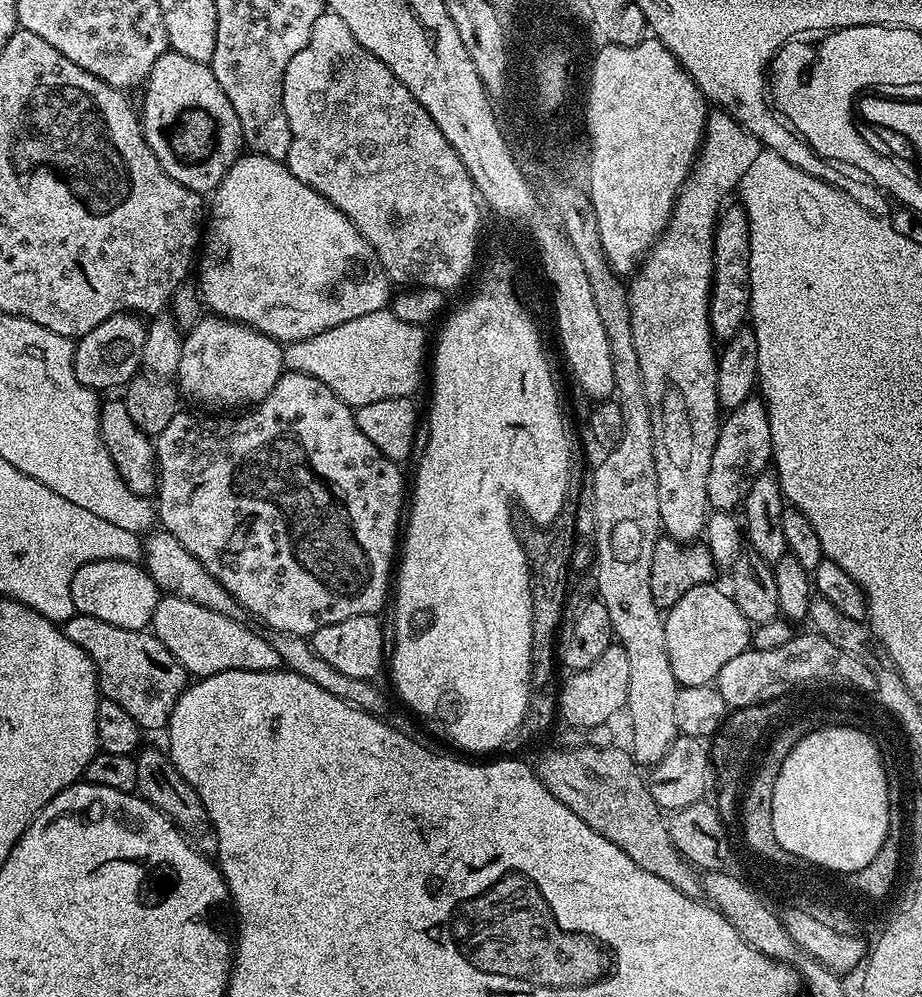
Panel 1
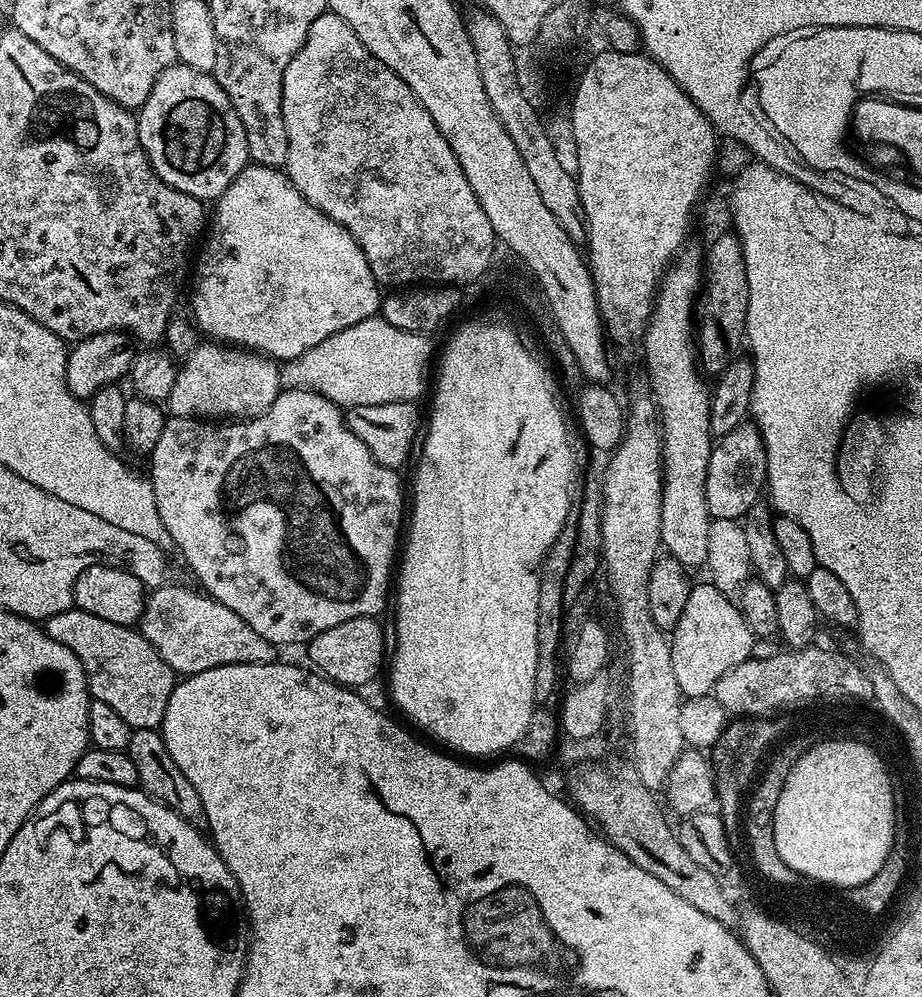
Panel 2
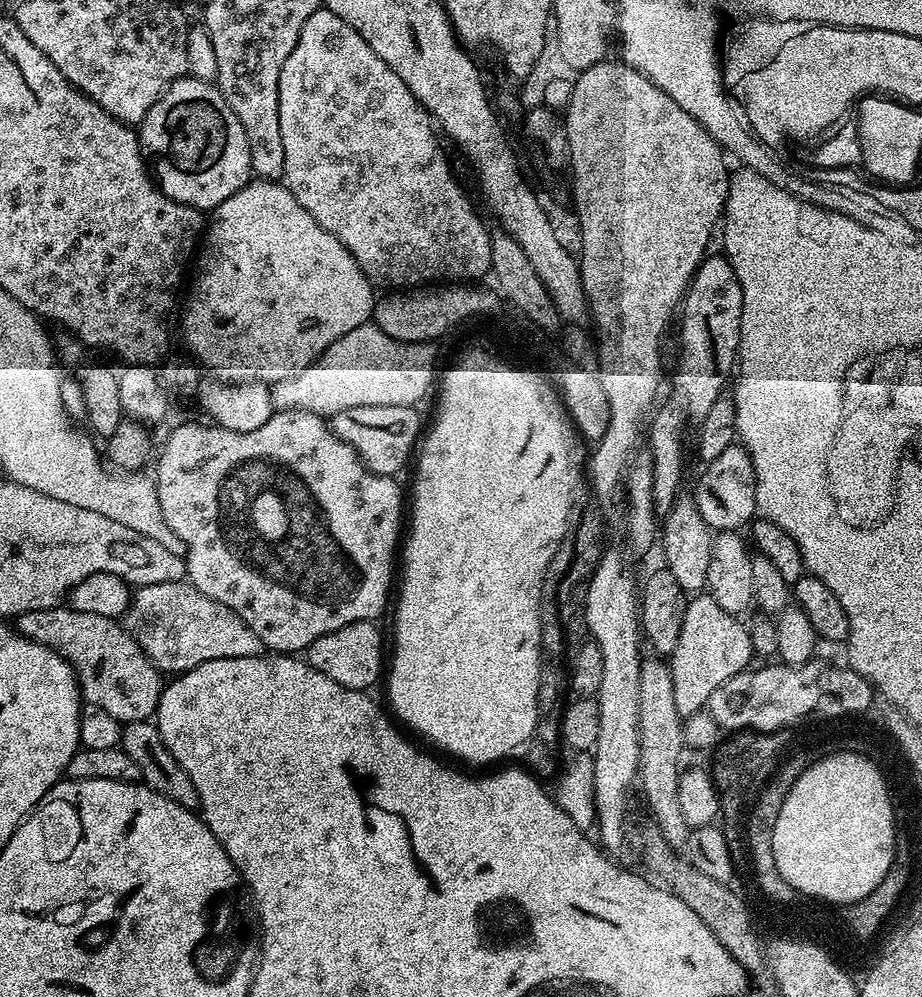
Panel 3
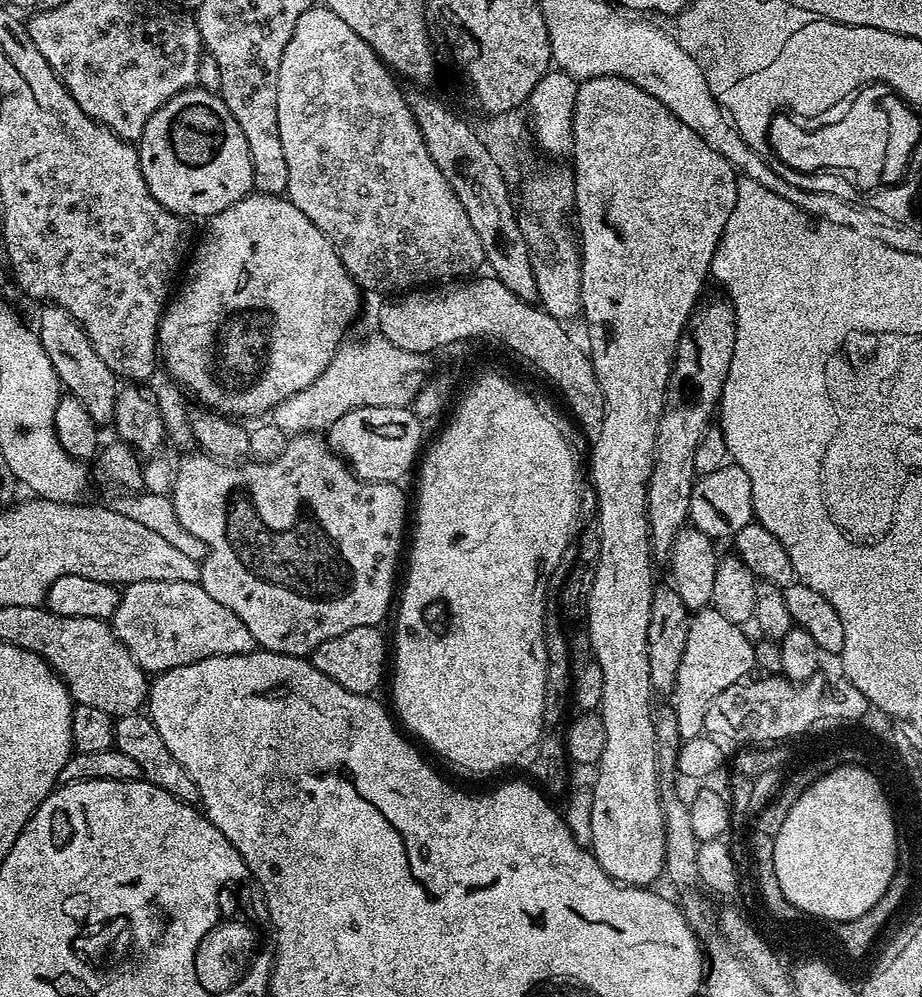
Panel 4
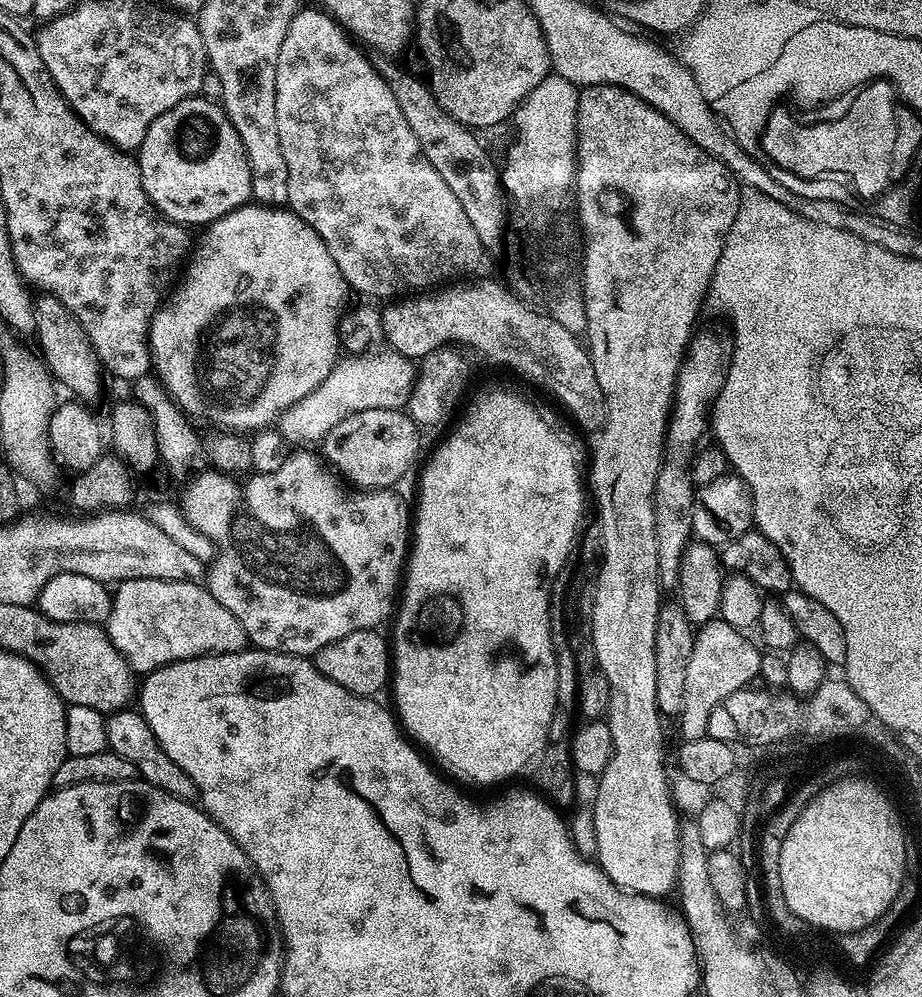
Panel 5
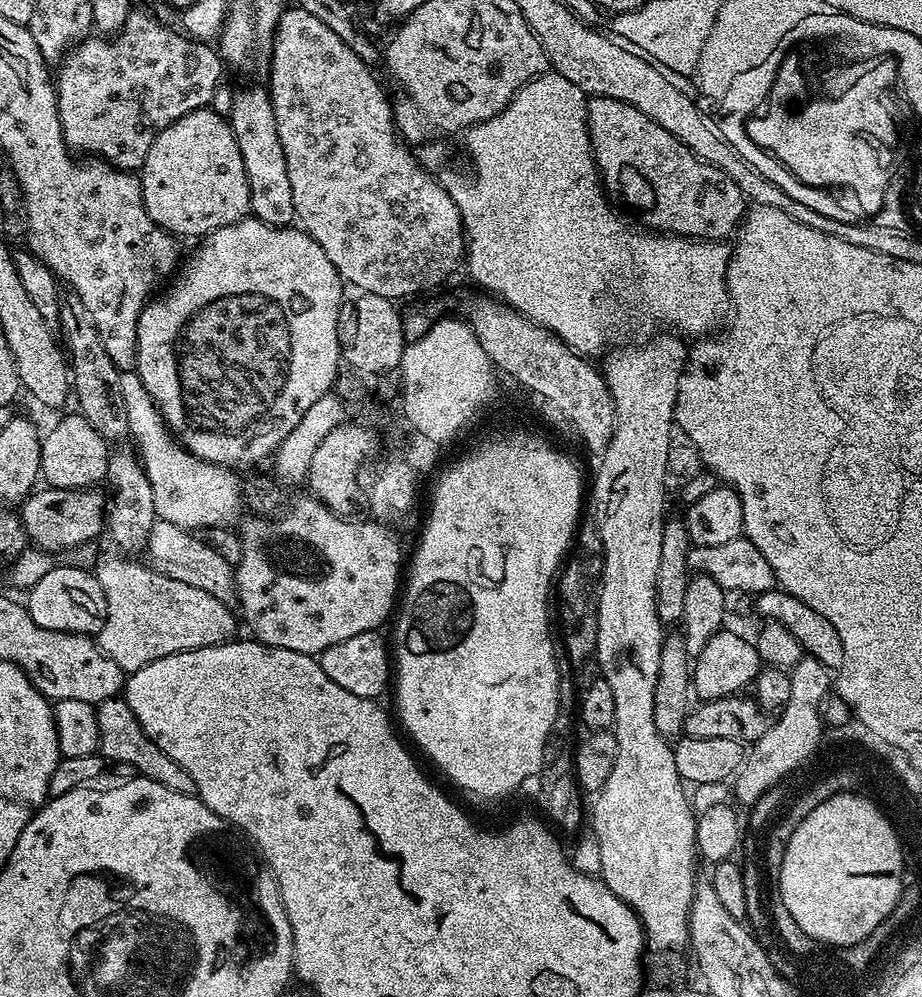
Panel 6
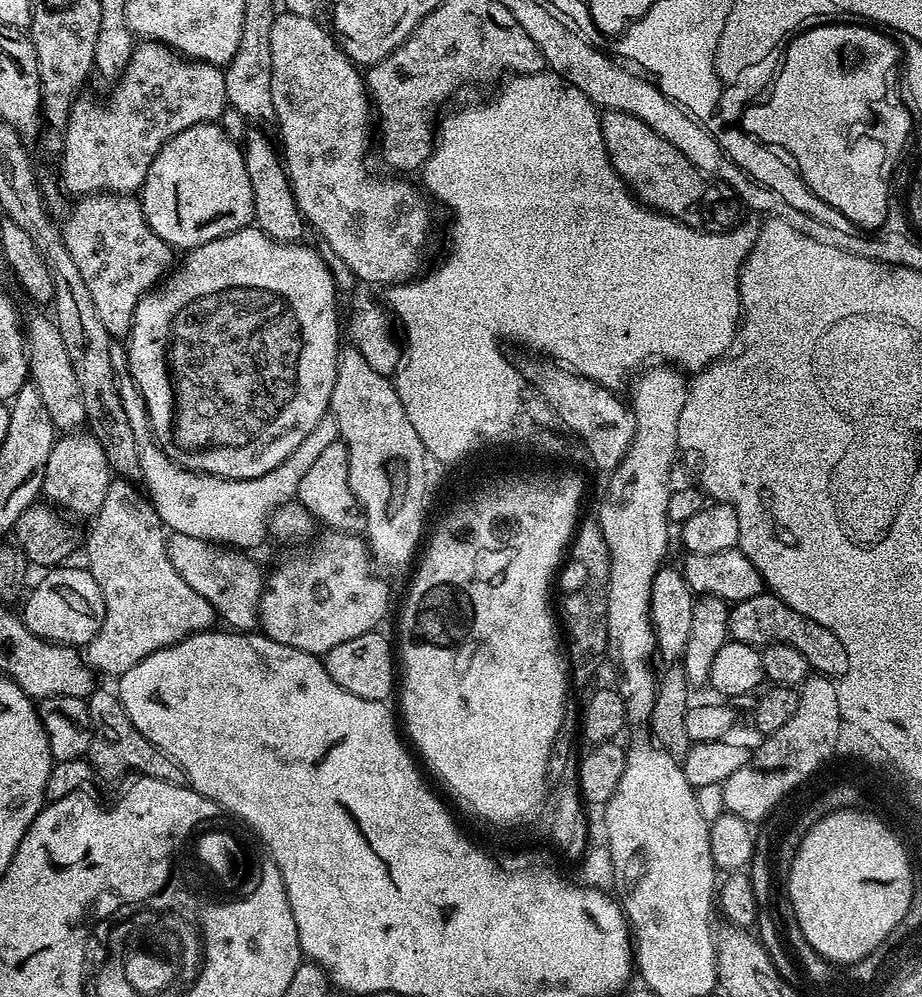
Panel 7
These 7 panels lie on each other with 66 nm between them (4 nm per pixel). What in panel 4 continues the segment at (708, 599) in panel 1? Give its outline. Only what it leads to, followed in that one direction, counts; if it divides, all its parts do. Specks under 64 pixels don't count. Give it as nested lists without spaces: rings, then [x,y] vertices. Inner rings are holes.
[[[713,606],[701,608],[688,622],[688,634],[686,636],[686,651],[682,654],[682,666],[678,668],[676,689],[670,694],[670,707],[678,722],[678,734],[681,741],[694,739],[705,731],[706,710],[710,702],[718,697],[722,690],[728,686],[743,681],[749,675],[748,671],[756,668],[756,649],[753,641],[748,641],[745,629],[741,625],[730,622]]]

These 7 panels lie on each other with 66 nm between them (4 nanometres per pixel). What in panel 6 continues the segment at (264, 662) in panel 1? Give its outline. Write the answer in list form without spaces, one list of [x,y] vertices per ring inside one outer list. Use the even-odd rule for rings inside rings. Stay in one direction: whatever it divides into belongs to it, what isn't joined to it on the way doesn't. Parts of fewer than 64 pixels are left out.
[[[112,556],[94,568],[96,580],[106,594],[106,622],[98,633],[98,643],[101,650],[125,674],[136,672],[142,666],[175,652],[189,652],[195,648],[224,644],[237,635],[237,613],[233,609],[232,613],[225,601],[214,598],[212,592],[198,590],[198,586],[186,586],[186,582],[163,576],[147,563],[144,564],[139,564],[136,560],[119,560],[118,557]]]

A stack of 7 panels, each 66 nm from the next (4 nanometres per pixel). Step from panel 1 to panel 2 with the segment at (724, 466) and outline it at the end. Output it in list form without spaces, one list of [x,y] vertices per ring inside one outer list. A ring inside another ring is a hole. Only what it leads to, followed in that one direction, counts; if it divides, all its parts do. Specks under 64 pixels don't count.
[[[743,422],[725,436],[715,441],[710,454],[710,466],[706,470],[706,506],[708,513],[716,519],[732,519],[739,521],[751,510],[752,505],[761,499],[762,489],[768,479],[768,467],[766,466],[766,450],[760,437],[760,431],[756,429],[755,423]]]

